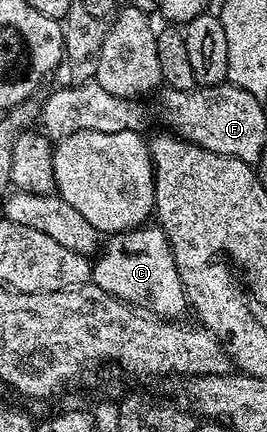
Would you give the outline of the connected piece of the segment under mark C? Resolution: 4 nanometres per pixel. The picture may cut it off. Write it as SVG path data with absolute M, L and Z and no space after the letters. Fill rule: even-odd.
M141 225L109 234L92 263L90 281L124 303L142 307L161 319L180 321L185 318L184 311L189 310L188 298L178 277L178 265L174 265L170 241L166 241L166 233L158 225Z

